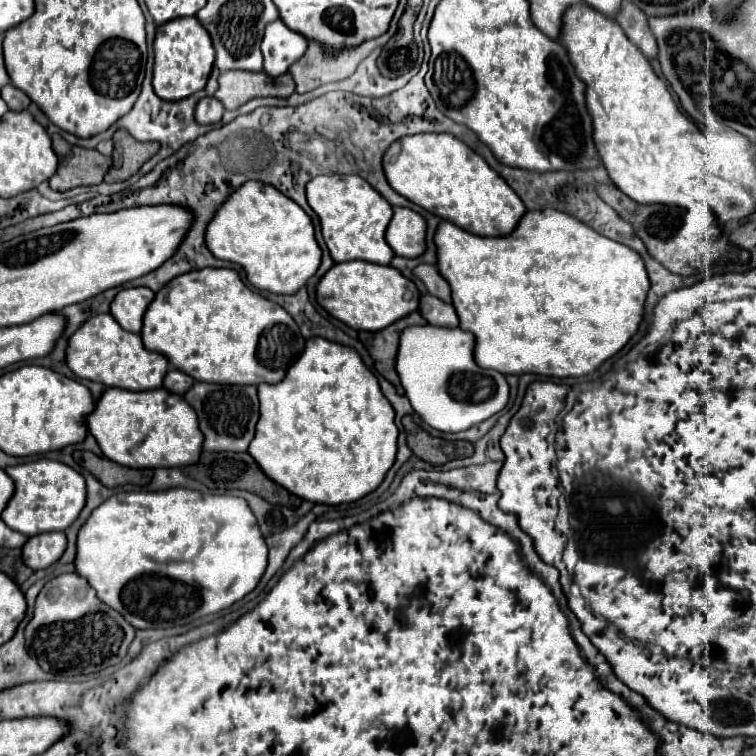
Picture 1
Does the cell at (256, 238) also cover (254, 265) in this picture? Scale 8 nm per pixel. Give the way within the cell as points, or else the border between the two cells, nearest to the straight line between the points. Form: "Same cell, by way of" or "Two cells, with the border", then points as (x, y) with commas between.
Same cell, by way of (261, 262)

